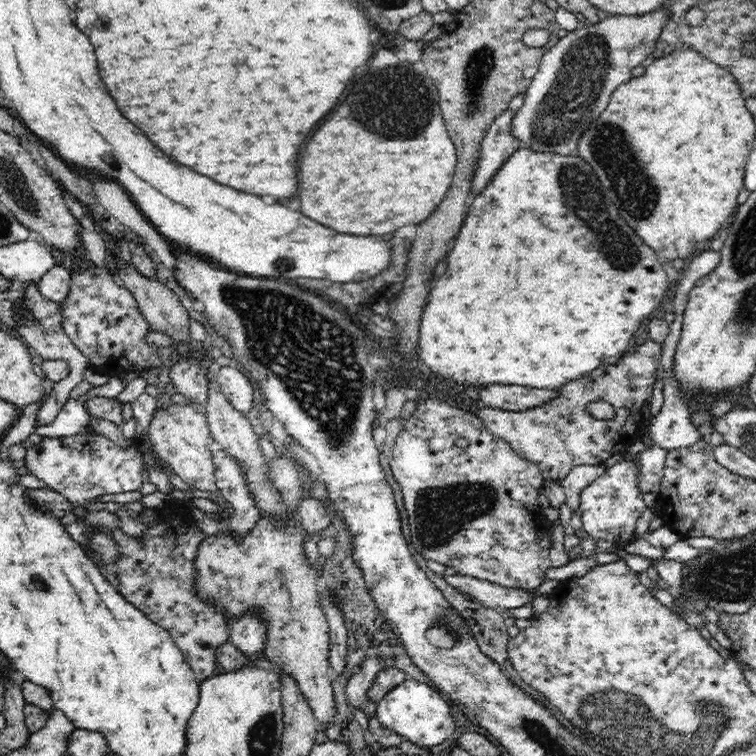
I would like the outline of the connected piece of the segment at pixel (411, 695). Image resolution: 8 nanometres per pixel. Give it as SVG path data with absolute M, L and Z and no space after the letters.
M406 678L403 683L393 687L393 689L377 703L376 716L384 726L398 733L404 740L408 739L410 742L422 746L430 747L444 742L455 729L455 720L450 713L448 703L446 703L446 700L438 693L437 689L433 689L426 683L410 678Z

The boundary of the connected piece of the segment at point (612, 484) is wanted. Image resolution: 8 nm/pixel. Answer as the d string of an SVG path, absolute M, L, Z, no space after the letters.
M630 460L618 461L608 467L606 472L595 478L580 493L580 512L582 513L583 530L597 539L613 543L617 547L624 547L635 539L636 522L645 512L642 493L638 489L638 469Z

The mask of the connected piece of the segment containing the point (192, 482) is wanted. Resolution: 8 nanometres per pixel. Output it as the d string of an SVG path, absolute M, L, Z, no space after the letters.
M172 404L166 413L155 413L150 422L148 440L155 456L168 464L172 472L180 476L192 489L218 491L210 449L215 446L215 442L203 409L193 405Z

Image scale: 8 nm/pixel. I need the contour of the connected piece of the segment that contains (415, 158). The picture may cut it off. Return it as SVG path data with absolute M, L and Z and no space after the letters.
M378 50L368 66L356 70L344 102L304 146L298 168L300 212L328 228L353 235L390 234L406 224L426 220L448 192L457 164L457 151L444 128L439 102L436 86L420 65L402 62L390 50Z

